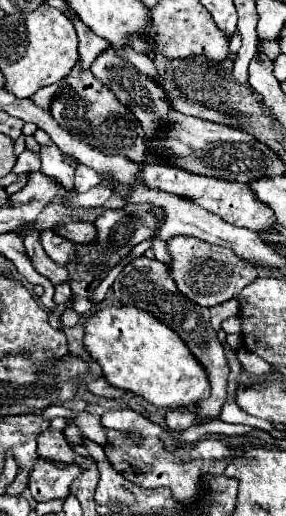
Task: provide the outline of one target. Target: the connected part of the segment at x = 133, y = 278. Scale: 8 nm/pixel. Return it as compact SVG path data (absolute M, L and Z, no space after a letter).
M141 256L141 258L133 260L131 264L127 264L125 270L117 276L117 280L113 284L113 290L115 290L115 296L119 298L121 304L125 304L125 306L133 304L133 306L139 306L141 310L151 312L157 320L165 322L171 330L175 330L179 334L179 338L189 346L195 360L199 360L199 364L203 364L203 368L207 372L207 380L211 384L211 398L205 398L205 400L197 402L195 420L201 424L201 422L211 422L211 420L219 418L221 408L227 400L229 362L225 358L225 348L217 340L217 332L213 330L213 326L209 322L209 310L191 302L189 298L185 298L177 290L173 278L169 274L169 268L155 258L149 260L149 258Z

